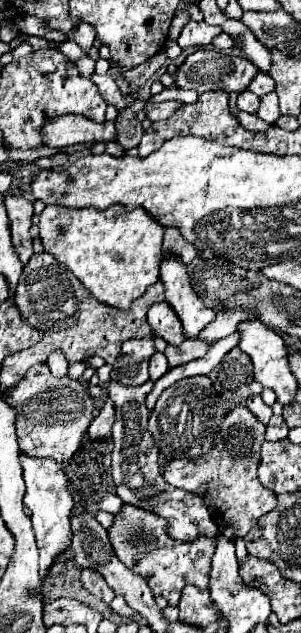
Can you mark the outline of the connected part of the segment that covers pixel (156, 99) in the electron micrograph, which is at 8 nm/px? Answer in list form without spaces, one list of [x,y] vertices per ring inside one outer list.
[[[164,88],[159,94],[151,95],[149,98],[149,101],[153,103],[161,103],[164,100],[178,100],[178,102],[192,104],[198,100],[198,94],[182,90],[182,88]]]

